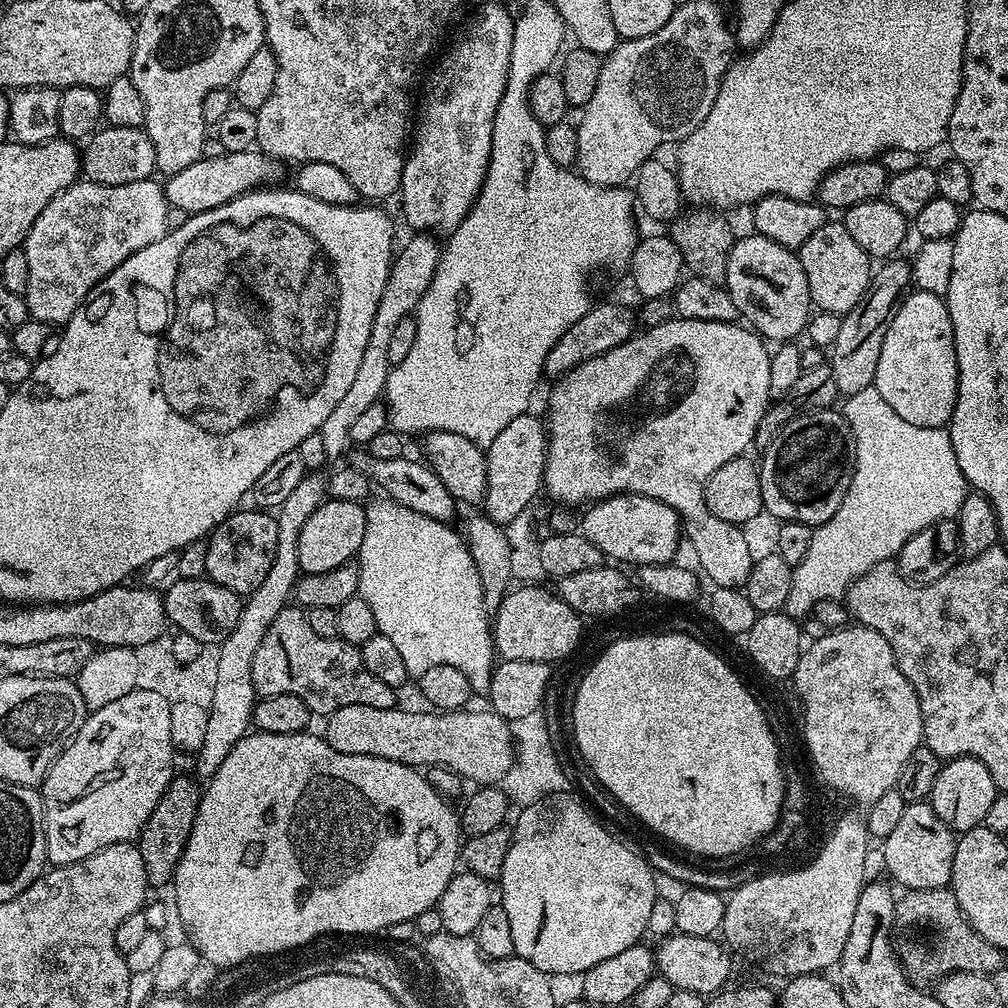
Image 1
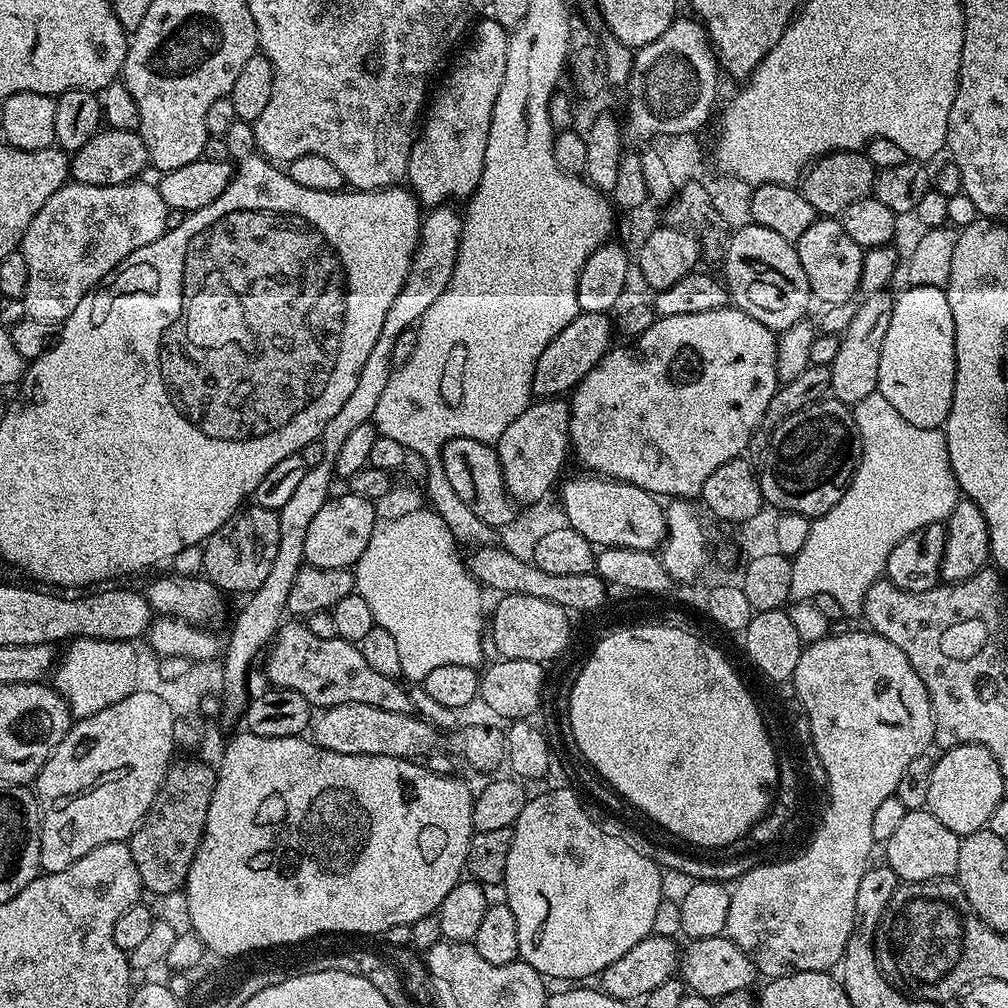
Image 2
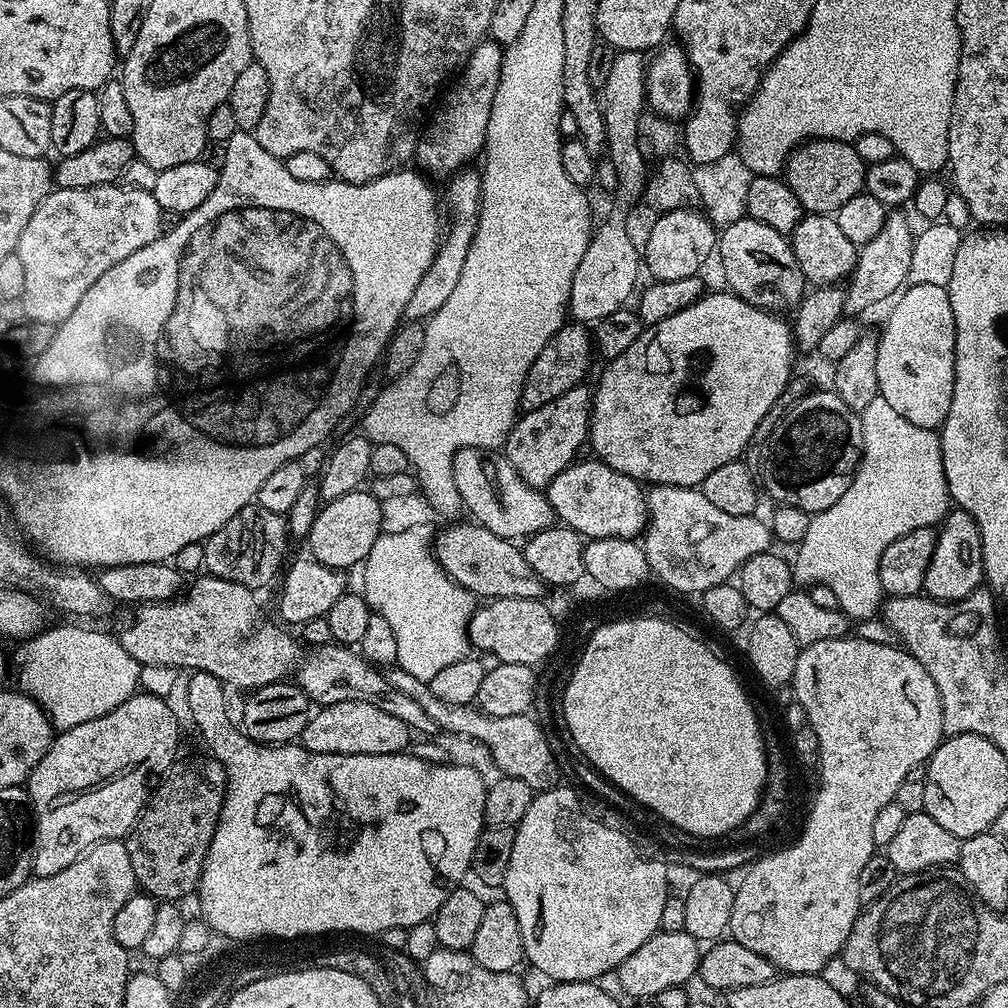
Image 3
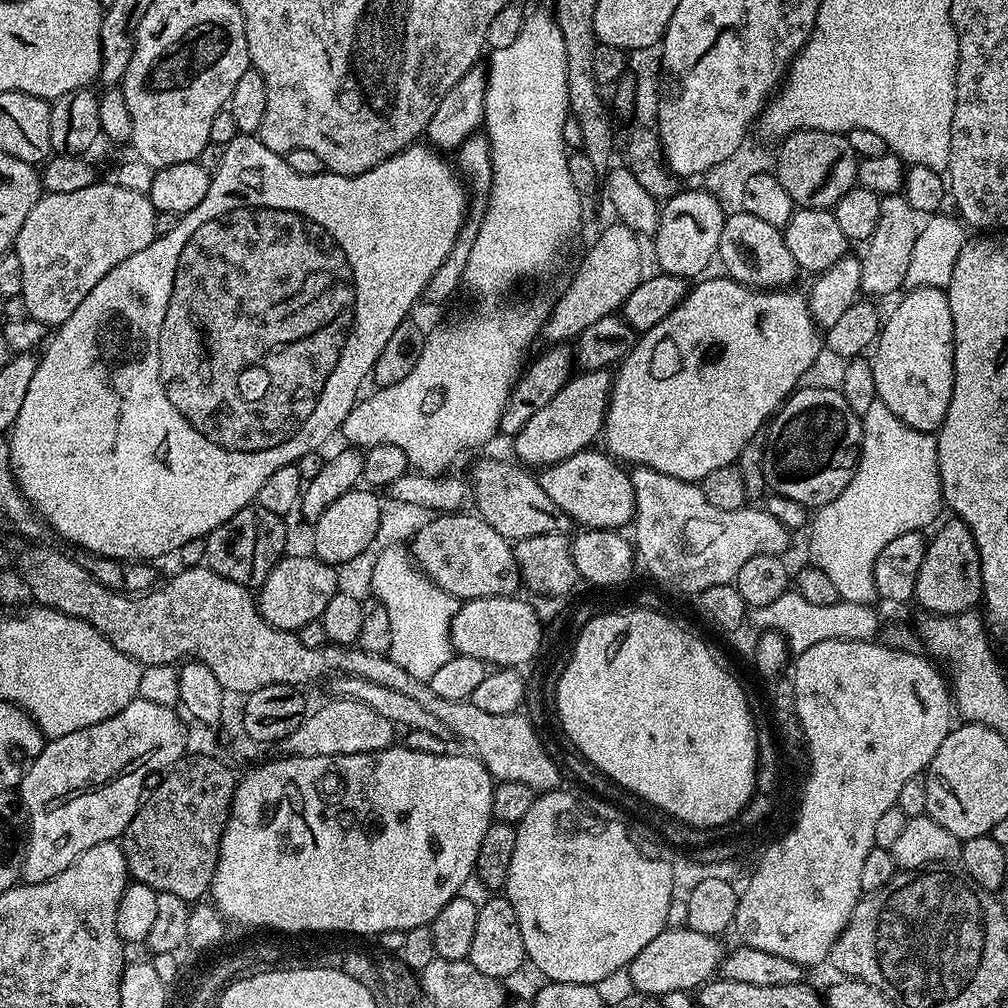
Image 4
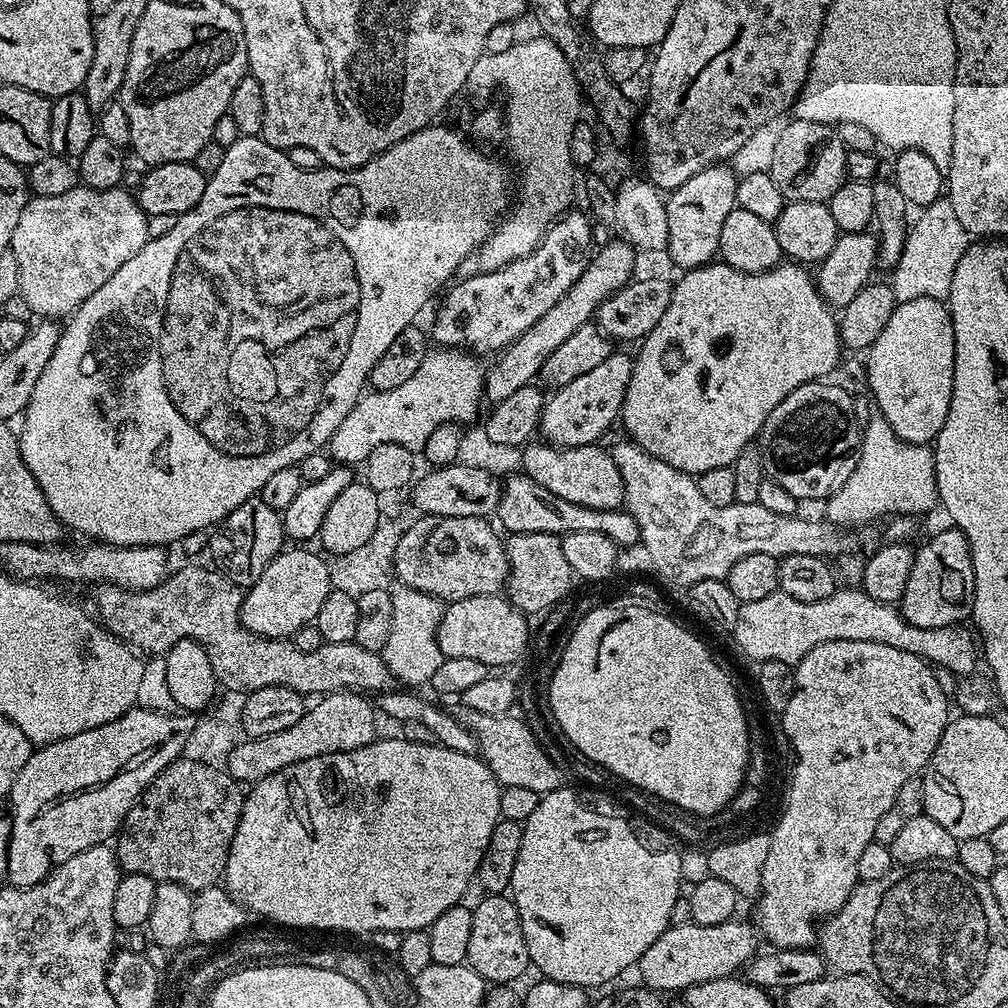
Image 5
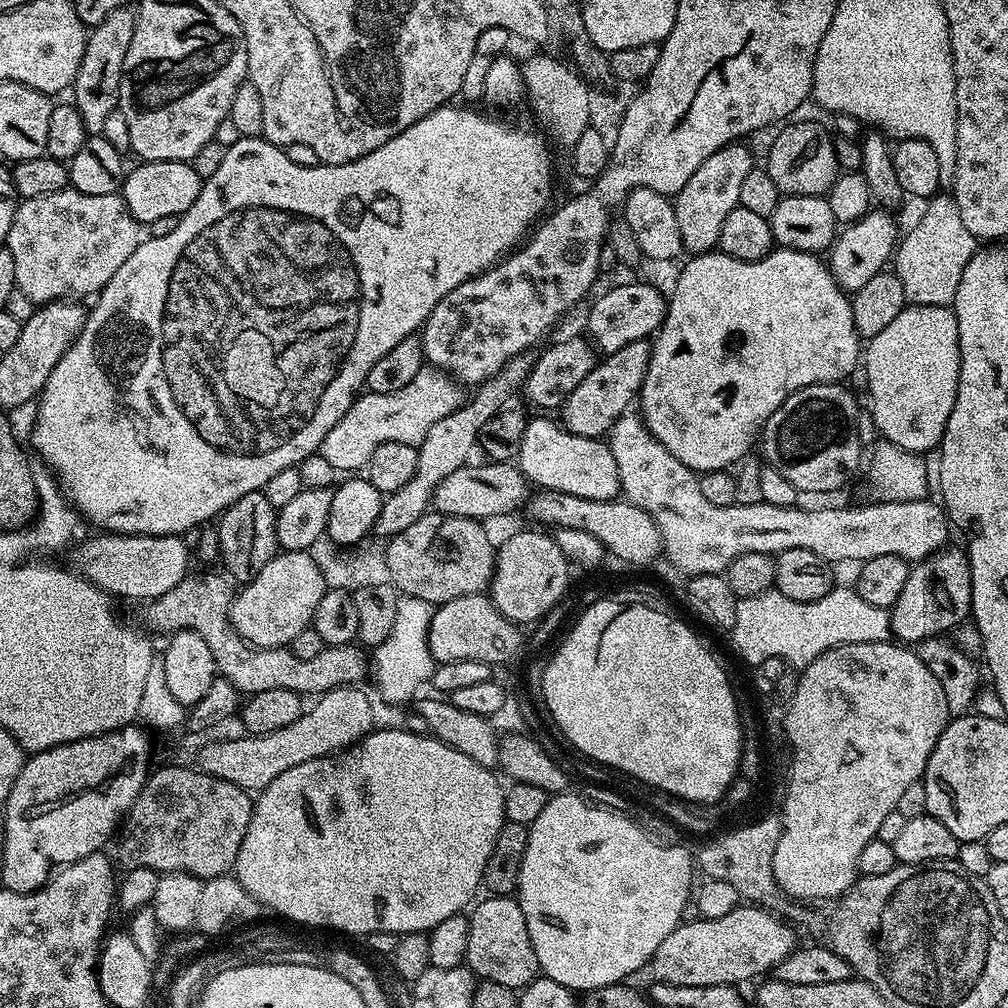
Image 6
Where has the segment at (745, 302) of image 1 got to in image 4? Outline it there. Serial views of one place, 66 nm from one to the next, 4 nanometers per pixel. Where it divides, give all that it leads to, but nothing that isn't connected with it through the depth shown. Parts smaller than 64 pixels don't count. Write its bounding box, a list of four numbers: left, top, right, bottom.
[718,210,798,290]

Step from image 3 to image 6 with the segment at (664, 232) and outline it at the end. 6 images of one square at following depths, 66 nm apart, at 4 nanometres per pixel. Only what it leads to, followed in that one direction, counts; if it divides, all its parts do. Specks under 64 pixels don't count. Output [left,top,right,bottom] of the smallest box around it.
[674,143,754,253]

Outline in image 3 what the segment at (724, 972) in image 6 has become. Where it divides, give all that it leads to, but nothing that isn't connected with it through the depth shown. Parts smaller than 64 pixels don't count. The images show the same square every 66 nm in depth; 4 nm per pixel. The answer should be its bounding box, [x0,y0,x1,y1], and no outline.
[618,932,701,1001]

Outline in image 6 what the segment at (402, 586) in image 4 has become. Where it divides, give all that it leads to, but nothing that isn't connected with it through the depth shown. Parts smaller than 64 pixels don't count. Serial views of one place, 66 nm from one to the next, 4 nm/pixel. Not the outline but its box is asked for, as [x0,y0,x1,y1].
[370,595,437,704]

